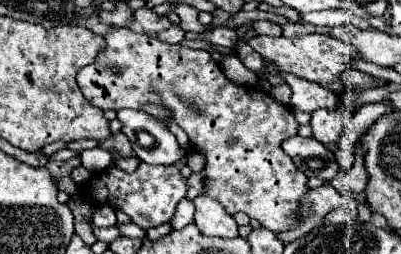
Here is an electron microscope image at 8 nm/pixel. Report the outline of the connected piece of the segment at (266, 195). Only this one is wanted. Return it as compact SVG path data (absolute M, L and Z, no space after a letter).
M111 26L103 38L105 48L97 54L97 62L91 62L77 74L77 84L93 106L115 112L121 108L141 110L147 104L165 108L169 118L187 132L191 146L205 156L203 196L217 200L227 214L233 216L237 212L245 212L249 218L259 220L263 228L273 232L285 232L297 226L299 204L309 192L309 186L307 176L295 168L293 160L281 148L281 142L295 136L299 128L291 108L275 102L269 94L257 88L233 84L225 78L207 50L193 50L185 44L167 44L145 32L117 26Z

